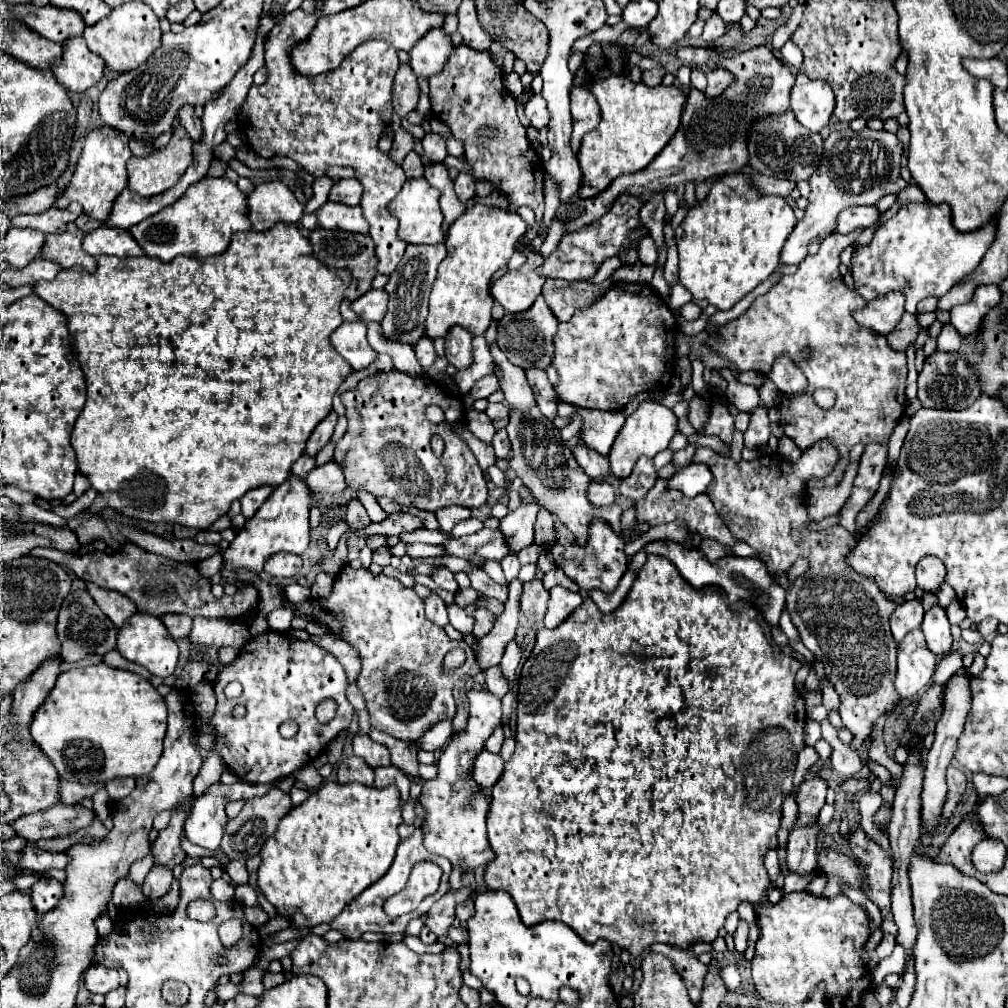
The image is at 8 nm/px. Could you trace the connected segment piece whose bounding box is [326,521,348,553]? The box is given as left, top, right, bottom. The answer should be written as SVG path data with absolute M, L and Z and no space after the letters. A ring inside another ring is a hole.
M346 521L340 522L340 524L337 524L336 526L333 526L330 528L328 534L327 534L327 545L330 550L330 552L334 552L336 549L336 546L338 545L339 540L344 535L345 531L347 530L348 525Z

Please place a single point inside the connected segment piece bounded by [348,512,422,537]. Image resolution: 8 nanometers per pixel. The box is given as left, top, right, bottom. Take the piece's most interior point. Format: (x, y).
(397, 523)

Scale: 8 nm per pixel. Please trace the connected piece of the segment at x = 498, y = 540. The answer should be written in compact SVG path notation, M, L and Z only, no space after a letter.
M482 528L480 532L470 536L450 538L444 542L444 548L446 548L446 554L454 554L462 558L468 558L470 554L478 554L482 558L498 560L498 562L510 554L506 536L498 528L496 530Z

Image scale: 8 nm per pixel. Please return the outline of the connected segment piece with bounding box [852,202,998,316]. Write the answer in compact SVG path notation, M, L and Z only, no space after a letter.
M908 204L900 208L886 224L882 224L868 246L856 246L852 258L854 290L872 300L890 290L900 290L906 296L906 308L918 315L916 306L926 296L944 296L960 278L970 274L990 248L996 236L998 216L974 232L958 232L952 224L948 204Z

